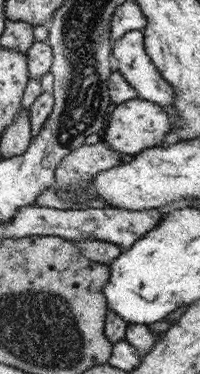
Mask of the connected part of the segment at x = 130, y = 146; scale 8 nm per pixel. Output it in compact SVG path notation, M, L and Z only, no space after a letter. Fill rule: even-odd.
M138 97L117 104L111 112L109 127L106 129L104 141L114 148L114 151L128 155L140 153L142 150L161 145L164 137L170 132L173 122L159 105Z

